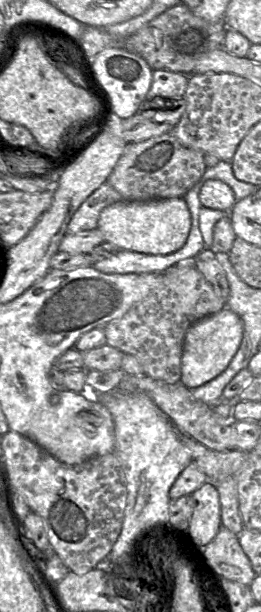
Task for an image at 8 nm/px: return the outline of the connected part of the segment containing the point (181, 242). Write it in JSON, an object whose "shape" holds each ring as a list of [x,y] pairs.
{"shape":[[[183,197],[148,201],[121,200],[101,211],[97,228],[104,234],[105,241],[121,249],[168,255],[185,245],[191,230],[191,214]]]}

